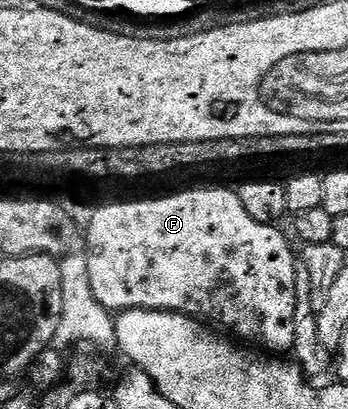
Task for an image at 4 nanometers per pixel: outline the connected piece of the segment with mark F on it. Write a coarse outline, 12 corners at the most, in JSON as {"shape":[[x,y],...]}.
{"shape":[[235,190],[97,206],[90,286],[294,345],[298,255]]}

